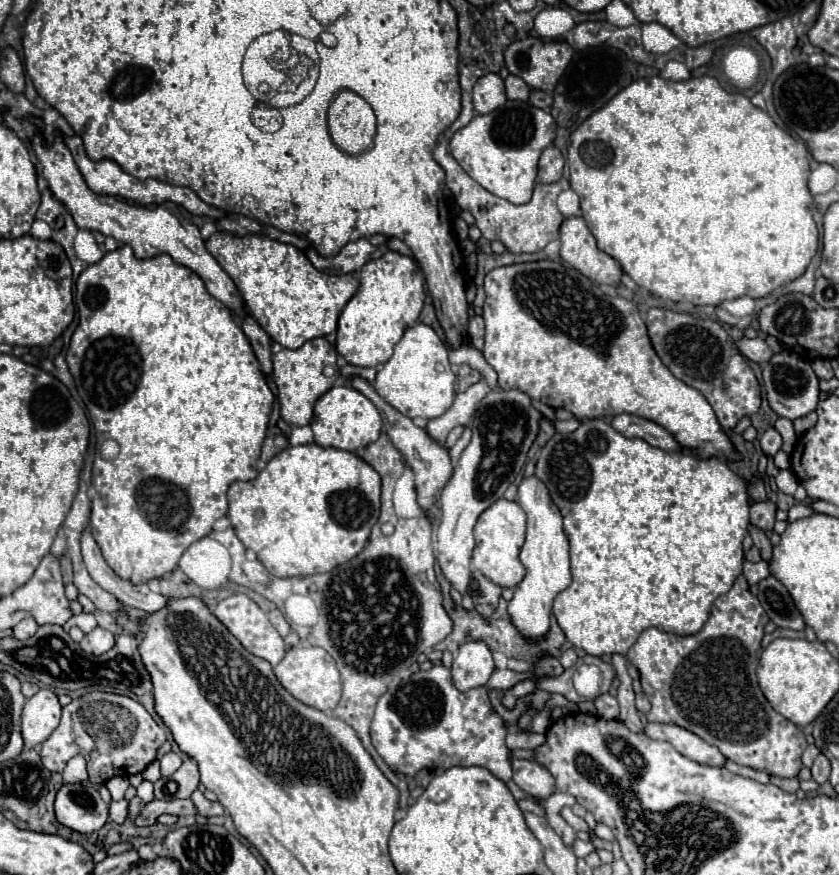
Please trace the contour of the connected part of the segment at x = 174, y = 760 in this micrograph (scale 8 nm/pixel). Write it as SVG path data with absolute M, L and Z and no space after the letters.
M176 752L164 754L164 756L160 758L160 772L162 772L162 776L174 774L174 772L180 768L180 764L182 764L182 760L180 760L180 756L178 756Z

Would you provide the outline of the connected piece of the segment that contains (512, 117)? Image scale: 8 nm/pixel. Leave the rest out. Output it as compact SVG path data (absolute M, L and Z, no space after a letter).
M508 100L490 114L476 114L464 128L460 128L450 140L450 154L466 174L476 182L482 182L486 190L506 198L508 202L522 204L530 200L538 172L538 158L542 150L552 144L554 136L556 122L548 112L528 106L528 102Z

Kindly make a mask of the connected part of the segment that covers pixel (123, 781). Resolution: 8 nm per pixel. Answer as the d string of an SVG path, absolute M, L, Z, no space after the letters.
M114 776L114 778L110 778L110 780L106 782L106 786L108 786L110 796L112 796L114 800L122 800L122 798L124 798L124 792L126 792L126 788L128 788L130 784L128 784L128 778L124 778L124 776Z

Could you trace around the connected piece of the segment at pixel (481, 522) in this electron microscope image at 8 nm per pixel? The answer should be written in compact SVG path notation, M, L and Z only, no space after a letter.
M506 498L494 502L480 514L474 526L474 538L476 538L476 548L472 552L474 568L478 568L486 578L490 578L494 584L502 588L516 586L518 582L522 582L526 570L518 554L524 542L524 534L526 534L526 512L516 502L510 502Z

